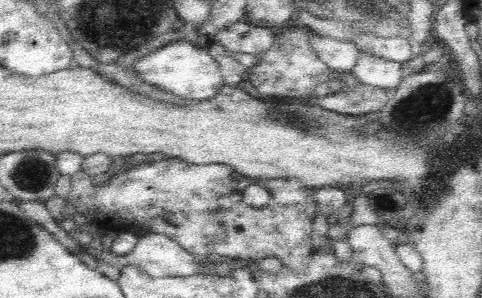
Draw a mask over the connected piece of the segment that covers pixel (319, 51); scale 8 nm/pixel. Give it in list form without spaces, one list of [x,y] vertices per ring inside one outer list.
[[[309,32],[310,44],[319,59],[336,73],[351,75],[353,66],[360,56],[358,47],[353,42],[339,41],[325,35]]]

